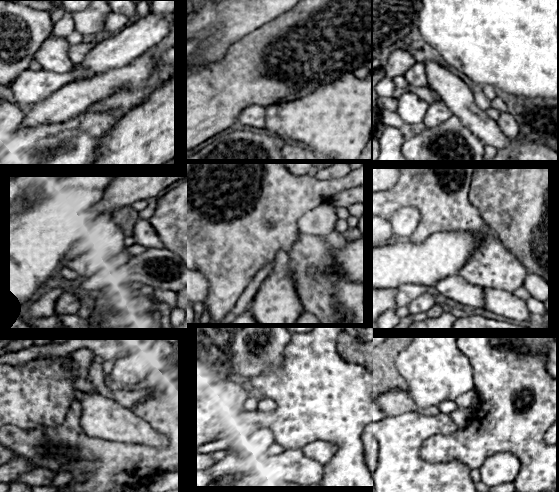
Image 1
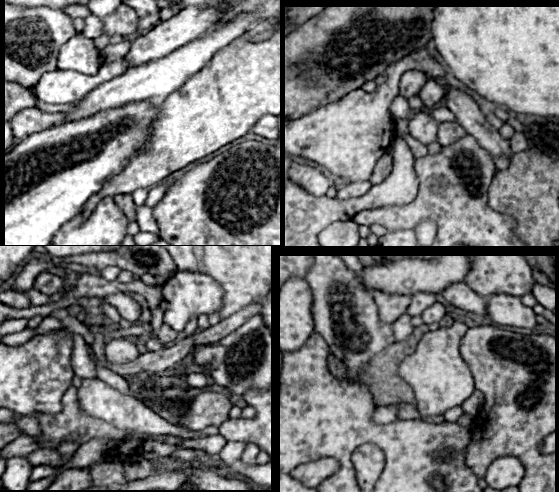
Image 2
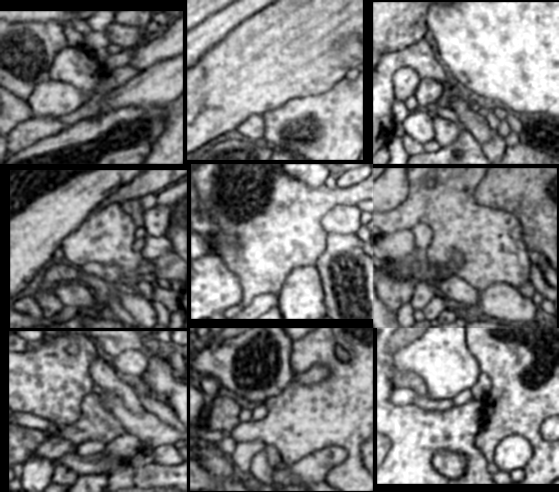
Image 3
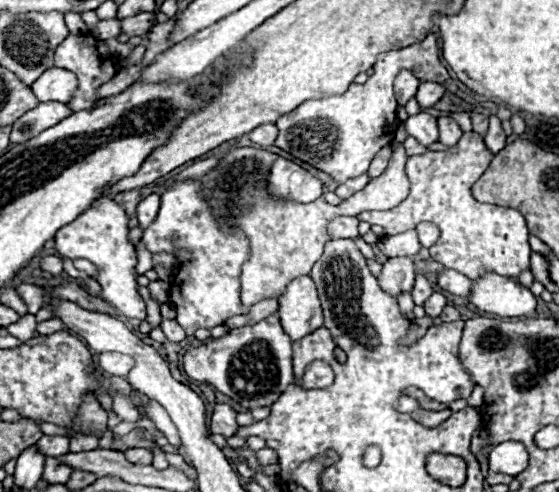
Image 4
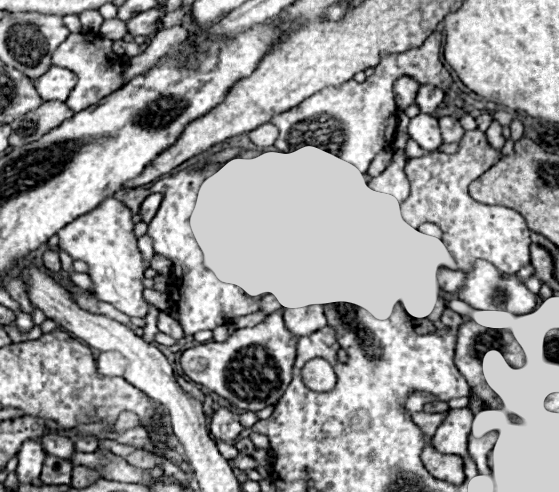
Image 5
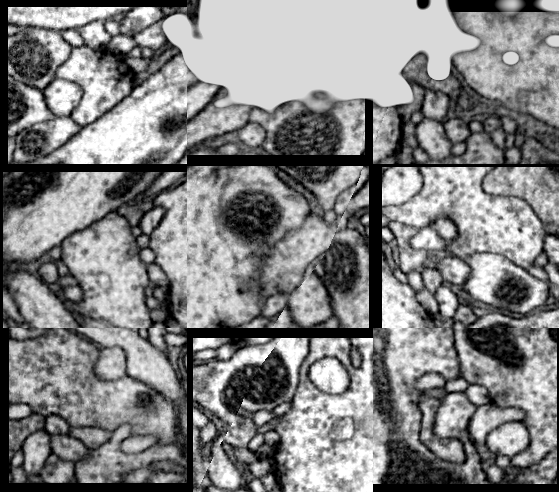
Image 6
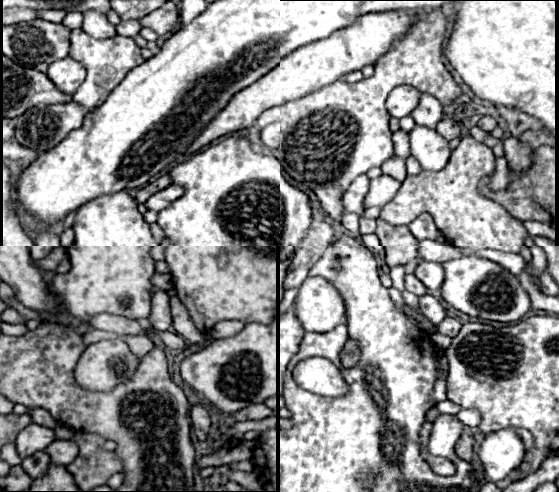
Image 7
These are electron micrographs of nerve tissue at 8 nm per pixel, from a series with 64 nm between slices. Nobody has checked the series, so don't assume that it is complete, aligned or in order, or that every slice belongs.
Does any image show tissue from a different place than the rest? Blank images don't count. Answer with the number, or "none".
none

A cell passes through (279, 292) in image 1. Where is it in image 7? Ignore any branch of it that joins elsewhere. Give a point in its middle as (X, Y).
(320, 310)

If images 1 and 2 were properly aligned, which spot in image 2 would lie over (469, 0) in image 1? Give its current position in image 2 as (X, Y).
(481, 16)

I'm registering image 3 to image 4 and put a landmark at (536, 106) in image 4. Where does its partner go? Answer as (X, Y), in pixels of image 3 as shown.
(535, 108)

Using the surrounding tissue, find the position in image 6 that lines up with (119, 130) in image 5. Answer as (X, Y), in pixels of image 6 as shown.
(122, 145)

